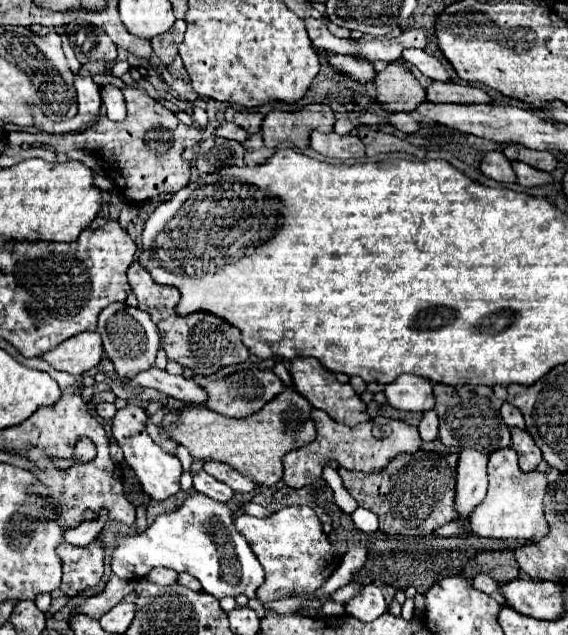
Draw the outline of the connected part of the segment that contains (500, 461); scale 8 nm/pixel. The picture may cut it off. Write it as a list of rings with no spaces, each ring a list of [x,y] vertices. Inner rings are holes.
[[[506,447],[490,453],[488,481],[490,485],[488,485],[486,499],[468,517],[470,531],[482,537],[540,541],[548,533],[548,523],[544,519],[544,509],[542,509],[542,499],[548,487],[546,473],[538,469],[524,473],[518,465],[518,457],[514,449]]]

